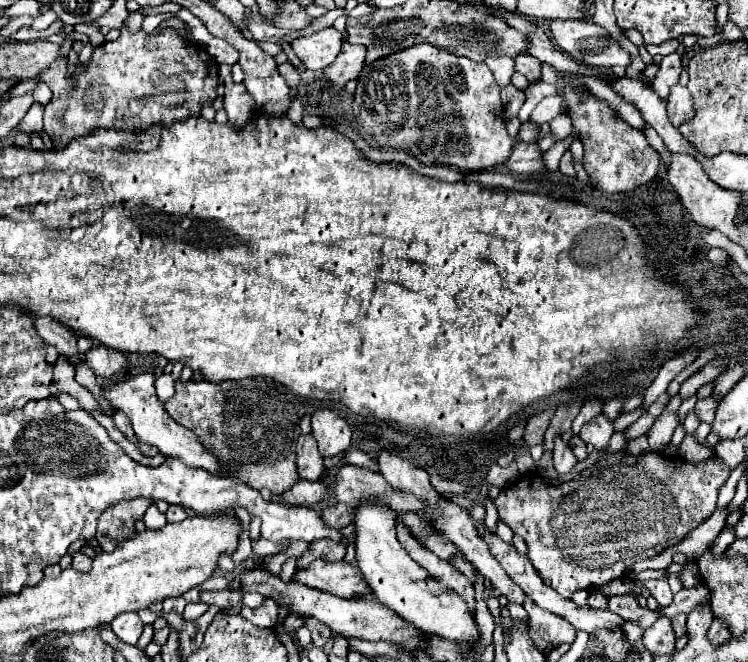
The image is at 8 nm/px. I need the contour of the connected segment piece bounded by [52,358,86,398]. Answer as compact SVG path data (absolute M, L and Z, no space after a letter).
M58 358L54 362L54 376L52 376L52 382L56 384L56 388L64 394L70 394L72 398L76 396L82 396L84 394L84 386L80 386L76 380L74 380L74 368L70 368L70 364L64 360L64 358Z

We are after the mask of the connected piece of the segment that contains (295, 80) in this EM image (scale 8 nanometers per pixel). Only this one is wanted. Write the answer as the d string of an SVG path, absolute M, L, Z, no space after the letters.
M290 62L278 64L278 70L280 70L280 74L284 76L284 80L286 80L286 84L288 84L290 88L296 88L296 86L300 84L300 74L298 74L298 70L296 70Z

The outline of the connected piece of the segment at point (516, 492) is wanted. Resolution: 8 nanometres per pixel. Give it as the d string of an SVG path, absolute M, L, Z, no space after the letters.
M600 414L582 426L580 438L602 450L602 464L592 464L580 480L566 482L558 488L550 486L542 476L530 474L520 478L516 484L504 488L494 500L498 518L510 526L510 530L524 538L528 544L528 558L536 572L550 580L550 586L562 596L570 598L576 590L594 590L616 578L622 578L634 562L642 558L654 558L668 546L682 542L696 526L710 518L716 510L718 490L730 476L730 466L720 458L690 464L682 458L660 456L658 452L646 452L632 456L626 452L608 452L610 436L614 434L612 422Z

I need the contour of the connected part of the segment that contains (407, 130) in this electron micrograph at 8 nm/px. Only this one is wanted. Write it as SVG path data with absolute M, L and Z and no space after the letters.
M414 46L408 52L416 52L416 56L408 58L406 52L400 52L364 66L368 68L366 72L390 76L384 82L388 86L374 90L368 90L366 86L364 92L356 90L354 94L354 118L360 124L360 136L368 142L368 146L380 150L402 150L412 154L422 164L458 166L464 172L480 172L502 166L510 156L514 140L506 132L500 86L496 84L490 68L484 62L460 58L434 46Z

